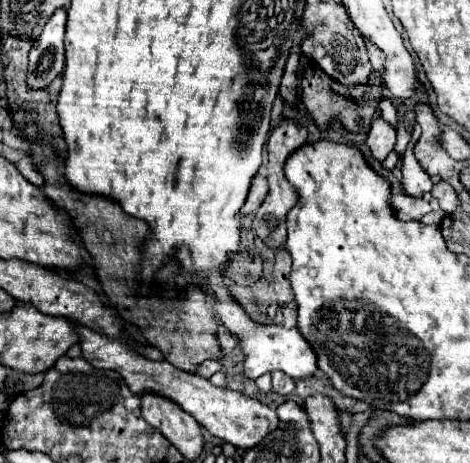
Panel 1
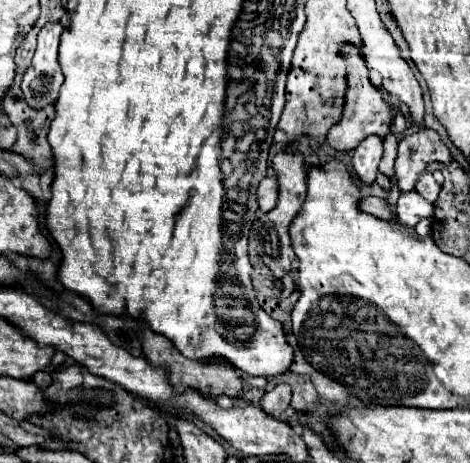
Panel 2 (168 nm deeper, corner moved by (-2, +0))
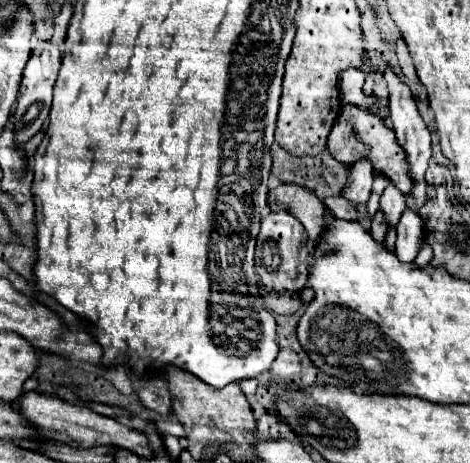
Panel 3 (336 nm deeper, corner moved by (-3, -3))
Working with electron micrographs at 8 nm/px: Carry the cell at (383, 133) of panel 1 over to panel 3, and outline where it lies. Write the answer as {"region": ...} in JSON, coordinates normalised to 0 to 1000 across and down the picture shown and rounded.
{"region":[[[764,346],[743,367],[743,389],[730,402],[726,423],[738,428],[755,449],[764,449],[781,441],[785,419],[789,419],[789,397],[794,397],[794,363],[781,346]]]}

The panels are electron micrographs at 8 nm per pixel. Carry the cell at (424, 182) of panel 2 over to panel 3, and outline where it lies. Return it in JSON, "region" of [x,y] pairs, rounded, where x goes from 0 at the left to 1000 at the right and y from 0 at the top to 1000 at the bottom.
{"region":[[[747,225],[730,229],[726,251],[717,255],[717,268],[709,272],[709,281],[700,289],[696,320],[700,320],[704,337],[713,346],[721,346],[738,363],[747,363],[760,346],[781,341],[789,350],[789,359],[794,359],[794,371],[819,380],[857,419],[870,419],[874,406],[879,406],[879,389],[874,389],[874,380],[866,371],[870,354],[862,346],[862,328],[845,311],[836,281],[828,281],[811,255],[794,251],[789,242],[781,242],[772,233],[760,233],[760,229],[747,229]]]}

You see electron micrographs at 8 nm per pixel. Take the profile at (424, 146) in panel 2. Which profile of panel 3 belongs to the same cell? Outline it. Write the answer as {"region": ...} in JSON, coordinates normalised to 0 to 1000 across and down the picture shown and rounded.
{"region":[[[828,397],[815,410],[806,441],[811,441],[811,458],[819,462],[823,488],[836,488],[836,492],[845,488],[857,454],[862,454],[862,436],[866,436],[866,428],[853,423],[853,415],[845,415],[845,406],[836,397]]]}

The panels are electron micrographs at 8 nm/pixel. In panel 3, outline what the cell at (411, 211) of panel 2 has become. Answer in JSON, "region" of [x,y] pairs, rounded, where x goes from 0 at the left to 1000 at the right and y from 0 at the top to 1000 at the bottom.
{"region":[[[862,454],[849,484],[845,484],[845,527],[840,527],[840,549],[853,566],[879,566],[896,540],[900,523],[900,479],[896,471]]]}

